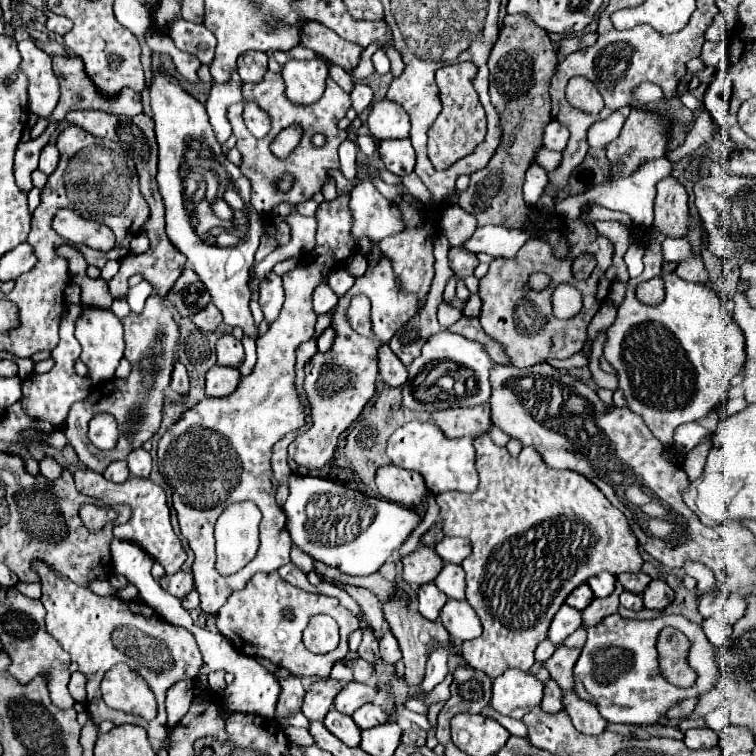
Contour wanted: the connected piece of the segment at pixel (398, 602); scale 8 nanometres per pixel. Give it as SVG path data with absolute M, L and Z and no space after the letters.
M398 595L392 601L388 601L384 605L384 617L390 625L392 635L398 639L402 655L404 655L404 667L406 667L406 679L410 683L418 683L424 677L424 665L430 657L430 653L438 647L438 645L452 645L448 631L444 629L444 625L440 621L426 621L408 601L408 595Z

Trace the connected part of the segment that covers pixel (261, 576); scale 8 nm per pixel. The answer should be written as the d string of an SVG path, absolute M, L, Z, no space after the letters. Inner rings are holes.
M276 571L272 573L256 573L248 585L240 591L234 591L228 599L228 603L218 611L218 631L232 641L232 645L250 657L266 657L274 665L280 665L288 669L292 675L298 677L328 677L330 669L336 659L342 659L348 655L348 635L358 629L358 619L338 603L338 599L318 593L302 591L288 581L284 581ZM284 609L290 609L294 613L294 619L284 617ZM326 613L336 619L340 625L340 645L324 655L314 655L308 649L304 649L302 643L302 631L308 625L312 615Z

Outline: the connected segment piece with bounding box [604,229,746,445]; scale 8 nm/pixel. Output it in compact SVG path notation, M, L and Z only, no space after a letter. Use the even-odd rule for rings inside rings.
M650 231L656 235L656 243L648 243L644 255L644 271L640 277L630 279L628 297L618 309L618 317L614 325L608 329L608 341L604 349L606 361L616 369L620 379L620 389L628 399L628 409L640 415L646 427L654 433L656 439L664 441L664 445L674 443L674 431L682 423L692 423L708 417L720 403L726 401L730 391L730 381L742 371L746 363L744 351L744 335L742 329L732 321L732 317L724 311L716 291L710 285L698 285L682 281L676 273L662 275L662 241L664 235L658 231ZM662 275L664 279L664 301L660 305L644 305L636 297L636 287L642 281Z

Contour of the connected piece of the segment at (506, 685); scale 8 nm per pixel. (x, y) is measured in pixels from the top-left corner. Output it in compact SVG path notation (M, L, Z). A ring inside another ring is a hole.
M508 669L494 679L494 695L490 705L512 719L522 719L542 701L542 681L532 673Z

